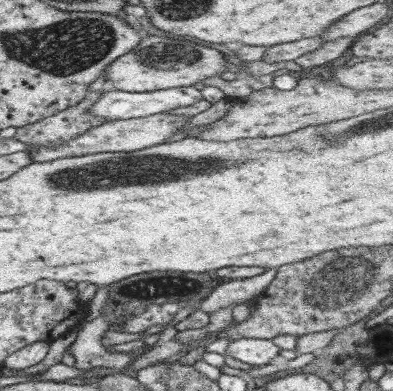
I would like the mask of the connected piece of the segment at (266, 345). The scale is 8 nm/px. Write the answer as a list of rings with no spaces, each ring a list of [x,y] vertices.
[[[242,337],[226,343],[224,357],[229,355],[245,365],[266,365],[270,359],[278,355],[280,348],[272,340],[254,339],[252,337]]]

